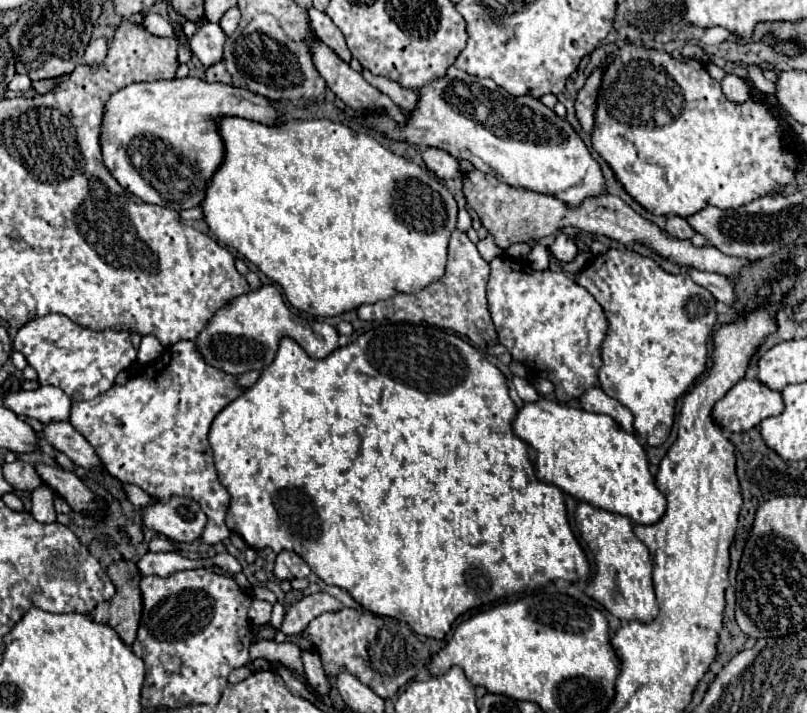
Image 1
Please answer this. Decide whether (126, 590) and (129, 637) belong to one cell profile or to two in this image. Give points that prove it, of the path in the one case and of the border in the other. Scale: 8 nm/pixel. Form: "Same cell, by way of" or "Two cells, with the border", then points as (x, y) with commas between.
Same cell, by way of (130, 614)

